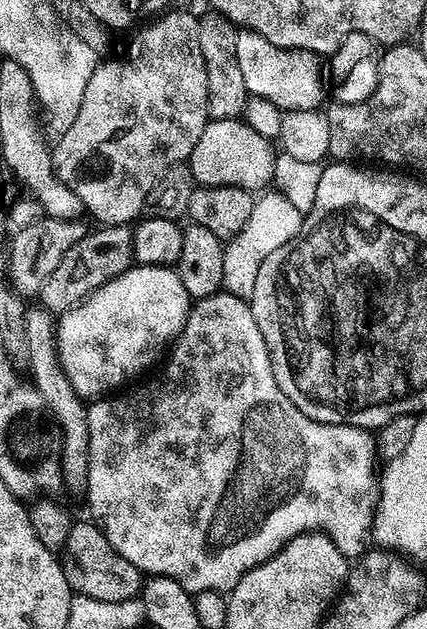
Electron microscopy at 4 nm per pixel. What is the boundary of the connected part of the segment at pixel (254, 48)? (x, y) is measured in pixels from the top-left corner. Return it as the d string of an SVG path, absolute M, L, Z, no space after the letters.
M241 29L236 42L236 56L249 95L267 97L267 101L281 108L282 112L315 111L322 106L321 98L327 95L327 83L323 78L322 60L314 51L271 45L267 37Z

